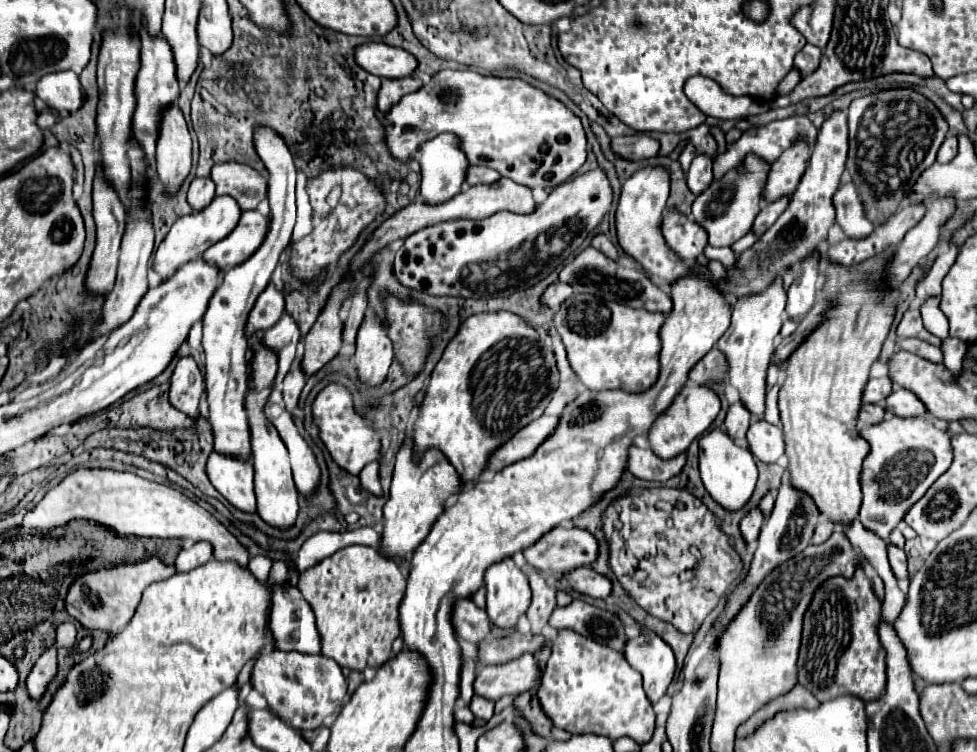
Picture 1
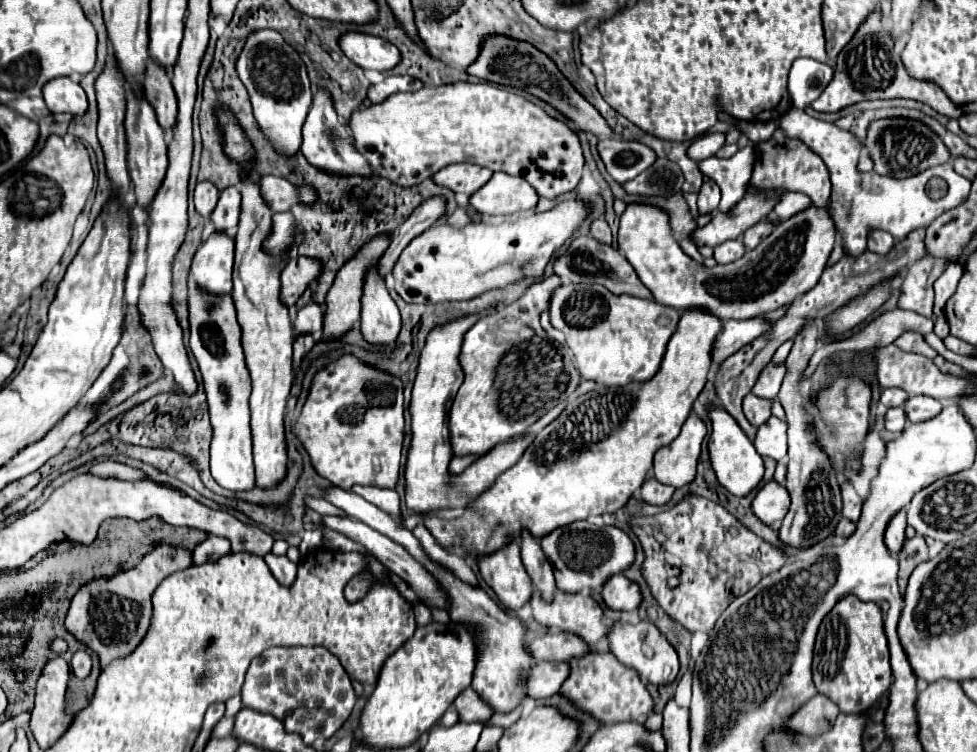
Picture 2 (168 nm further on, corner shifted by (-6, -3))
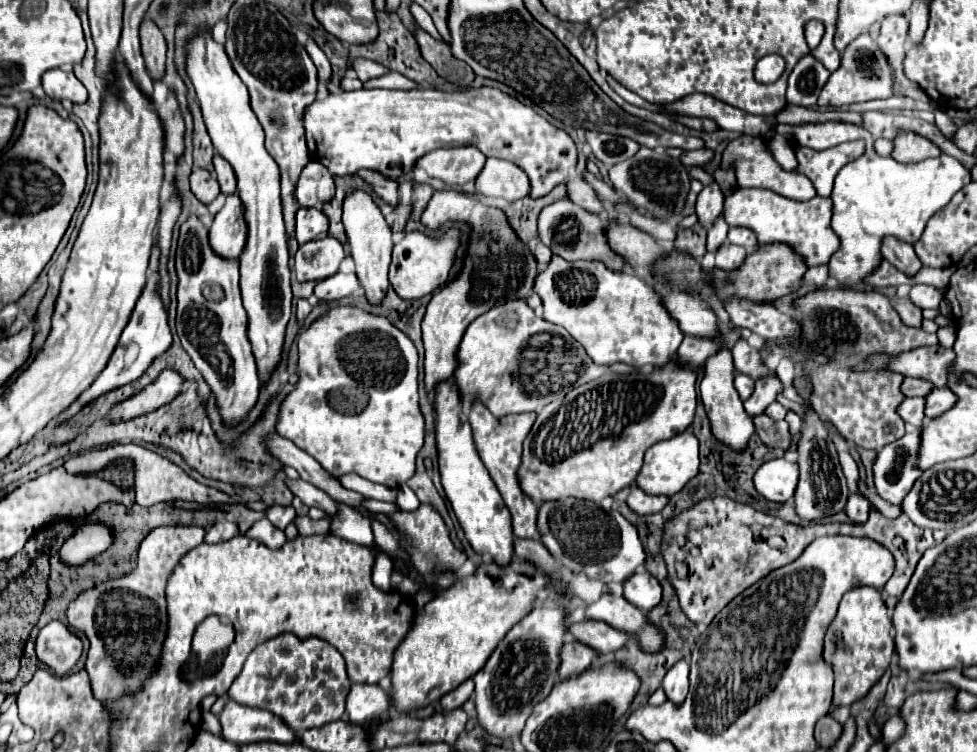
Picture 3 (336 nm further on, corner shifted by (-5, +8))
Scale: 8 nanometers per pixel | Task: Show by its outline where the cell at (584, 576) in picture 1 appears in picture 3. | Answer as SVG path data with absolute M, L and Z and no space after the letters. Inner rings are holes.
M640 570L624 582L624 598L634 606L638 606L642 612L648 612L660 602L662 588L652 574L648 574L646 570Z

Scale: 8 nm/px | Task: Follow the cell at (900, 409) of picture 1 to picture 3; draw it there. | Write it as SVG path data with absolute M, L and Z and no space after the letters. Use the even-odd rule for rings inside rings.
M932 388L930 394L926 396L926 406L924 406L924 414L926 418L936 418L942 412L950 410L956 402L956 396L950 388Z

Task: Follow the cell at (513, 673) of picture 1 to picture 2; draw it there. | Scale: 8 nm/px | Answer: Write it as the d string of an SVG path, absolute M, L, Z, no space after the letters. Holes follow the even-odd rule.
M539 661L529 675L529 697L543 699L555 695L563 681L569 677L569 663L557 661Z

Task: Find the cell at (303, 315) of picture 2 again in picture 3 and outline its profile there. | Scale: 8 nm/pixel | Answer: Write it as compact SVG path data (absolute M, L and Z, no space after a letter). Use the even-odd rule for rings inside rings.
M336 272L334 276L330 278L324 278L316 284L314 288L314 298L316 300L326 300L326 302L332 302L332 300L340 300L344 296L348 296L352 290L360 288L358 284L358 278L356 274L342 274L342 272Z

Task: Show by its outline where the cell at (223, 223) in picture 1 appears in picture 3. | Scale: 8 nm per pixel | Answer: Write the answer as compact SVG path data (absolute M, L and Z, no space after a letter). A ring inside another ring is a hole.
M214 156L214 170L216 170L216 178L218 178L218 184L220 184L220 192L224 196L230 196L230 194L236 194L236 176L234 176L234 170L232 166L222 158L222 156Z

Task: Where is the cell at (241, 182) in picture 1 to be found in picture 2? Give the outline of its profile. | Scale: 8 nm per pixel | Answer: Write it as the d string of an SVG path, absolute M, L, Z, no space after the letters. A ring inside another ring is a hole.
M263 175L259 179L261 193L273 207L273 213L289 211L293 205L313 205L319 197L311 185L293 185L291 181L275 175Z

